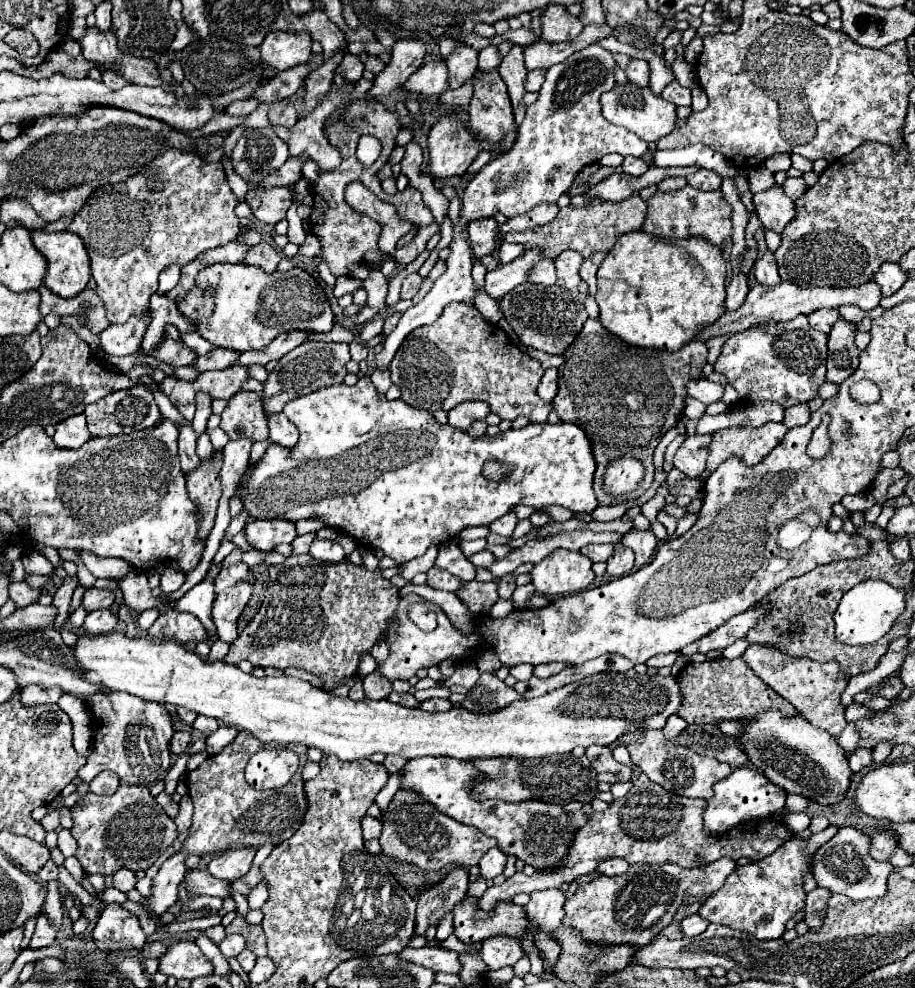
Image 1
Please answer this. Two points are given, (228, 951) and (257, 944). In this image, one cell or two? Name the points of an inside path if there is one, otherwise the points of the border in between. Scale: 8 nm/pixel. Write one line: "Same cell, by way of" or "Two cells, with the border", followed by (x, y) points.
Two cells, with the border (226, 934), (242, 934), (242, 936), (244, 936), (244, 938), (246, 939), (246, 948)

